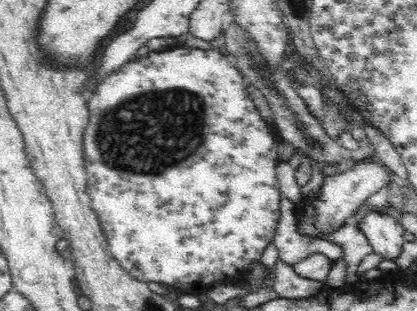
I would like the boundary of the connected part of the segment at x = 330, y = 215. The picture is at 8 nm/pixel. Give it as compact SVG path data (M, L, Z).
M361 162L357 166L353 166L351 170L343 172L343 174L335 174L335 176L324 175L325 180L322 181L321 190L313 197L303 196L302 207L305 218L303 224L298 223L297 228L299 234L307 238L324 239L323 234L333 232L337 228L341 228L345 222L352 222L358 219L357 211L360 210L363 202L375 194L379 189L386 189L394 179L391 172L387 174L386 168L383 170L379 164L375 162Z

